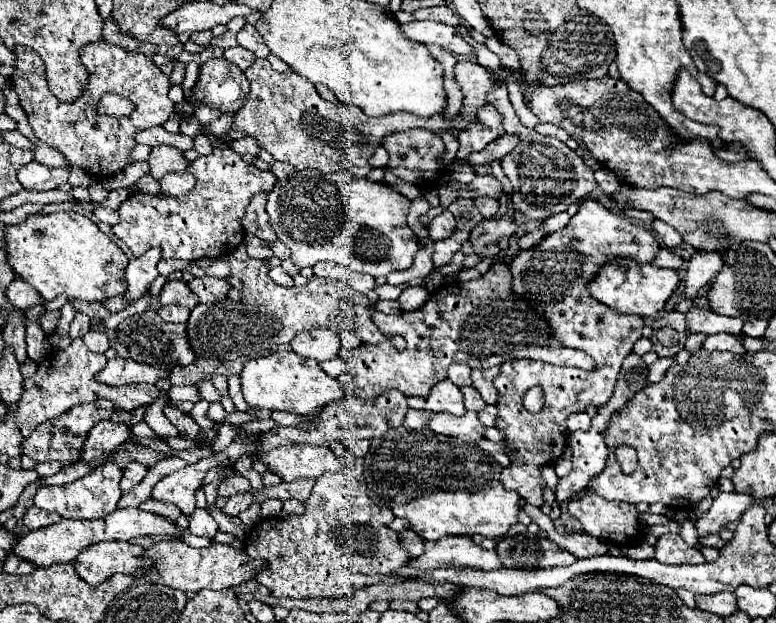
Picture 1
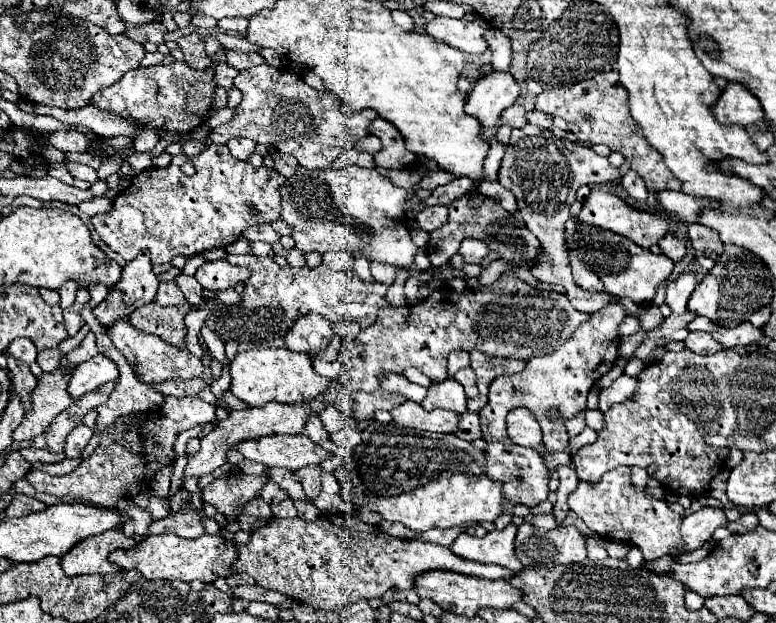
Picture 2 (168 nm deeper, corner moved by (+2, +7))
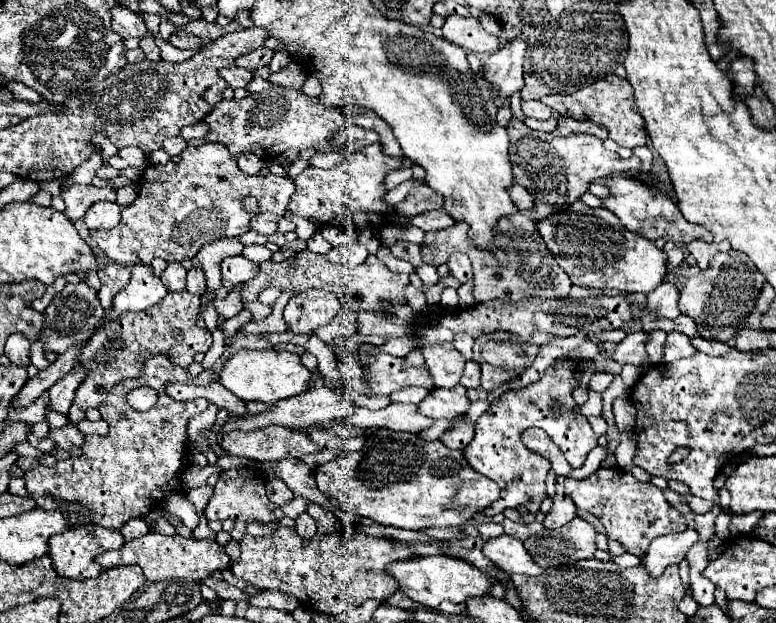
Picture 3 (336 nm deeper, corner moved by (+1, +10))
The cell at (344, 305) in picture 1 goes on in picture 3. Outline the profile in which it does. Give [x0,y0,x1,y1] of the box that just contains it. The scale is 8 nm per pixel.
[242,250,408,318]

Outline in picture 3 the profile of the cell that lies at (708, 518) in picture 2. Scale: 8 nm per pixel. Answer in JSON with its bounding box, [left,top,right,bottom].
[642,530,700,578]

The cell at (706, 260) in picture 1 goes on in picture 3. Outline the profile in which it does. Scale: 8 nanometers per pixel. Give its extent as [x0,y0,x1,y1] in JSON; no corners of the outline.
[648,282,680,318]

